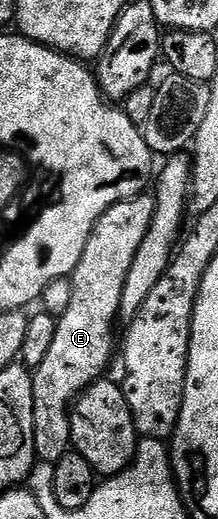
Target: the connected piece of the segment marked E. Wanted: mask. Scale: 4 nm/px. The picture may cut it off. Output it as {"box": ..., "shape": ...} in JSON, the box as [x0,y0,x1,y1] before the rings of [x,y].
{"box":[32,193,156,465],"shape":[[[152,193],[135,195],[133,199],[124,199],[118,205],[106,209],[100,220],[94,225],[92,236],[86,241],[86,249],[78,261],[76,270],[70,280],[73,293],[70,305],[60,318],[56,320],[56,332],[50,349],[46,352],[43,366],[32,371],[32,388],[34,389],[34,449],[37,460],[41,463],[55,465],[63,455],[67,455],[72,442],[72,416],[70,408],[80,394],[97,379],[105,378],[108,362],[112,359],[112,350],[117,350],[116,323],[120,319],[122,305],[122,285],[126,281],[126,273],[130,273],[130,265],[134,265],[134,256],[138,254],[138,245],[146,238],[146,233],[154,221],[154,205],[156,196]]]}

